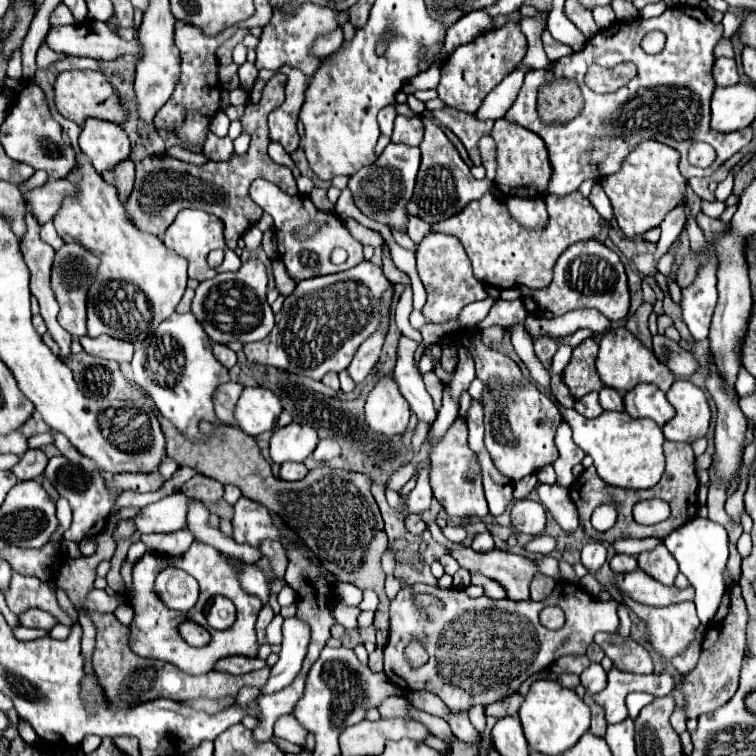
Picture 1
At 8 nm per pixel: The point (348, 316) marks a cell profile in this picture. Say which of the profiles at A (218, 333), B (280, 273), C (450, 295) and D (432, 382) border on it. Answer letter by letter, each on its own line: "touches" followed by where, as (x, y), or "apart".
A: touches (267, 334)
B: touches (292, 290)
C: apart
D: apart

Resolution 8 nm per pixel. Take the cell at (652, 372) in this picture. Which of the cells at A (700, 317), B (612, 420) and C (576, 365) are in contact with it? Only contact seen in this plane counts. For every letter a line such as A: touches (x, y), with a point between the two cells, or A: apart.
A: apart
B: apart
C: touches (595, 363)

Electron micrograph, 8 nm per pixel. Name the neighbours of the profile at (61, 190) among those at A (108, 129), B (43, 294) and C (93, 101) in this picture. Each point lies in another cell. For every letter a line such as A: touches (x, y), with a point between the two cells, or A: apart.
A: apart
B: touches (34, 218)
C: apart

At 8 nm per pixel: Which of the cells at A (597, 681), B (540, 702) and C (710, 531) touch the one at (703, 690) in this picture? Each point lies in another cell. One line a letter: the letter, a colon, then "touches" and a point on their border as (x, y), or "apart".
A: apart
B: apart
C: touches (718, 608)

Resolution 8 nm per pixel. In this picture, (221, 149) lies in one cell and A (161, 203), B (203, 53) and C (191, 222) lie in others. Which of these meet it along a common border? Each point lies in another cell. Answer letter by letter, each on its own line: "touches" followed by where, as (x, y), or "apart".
A: touches (222, 161)
B: touches (204, 139)
C: apart

